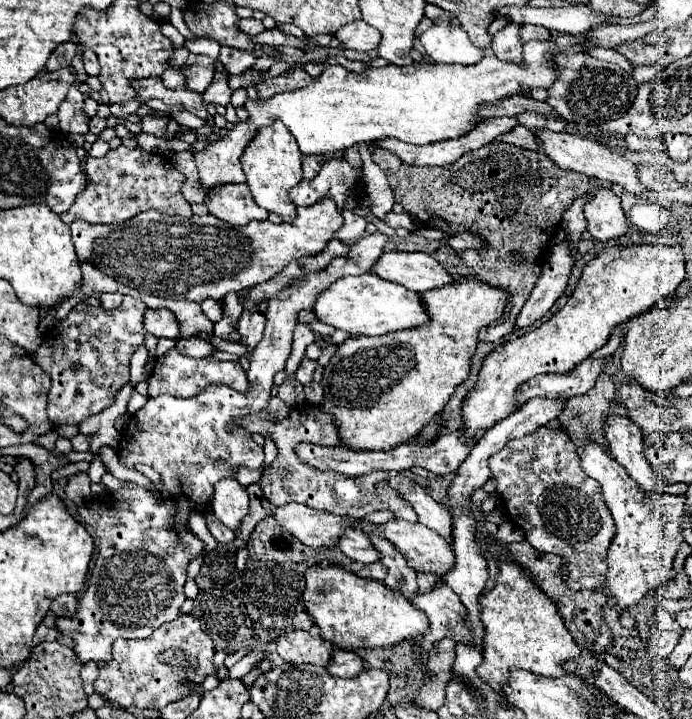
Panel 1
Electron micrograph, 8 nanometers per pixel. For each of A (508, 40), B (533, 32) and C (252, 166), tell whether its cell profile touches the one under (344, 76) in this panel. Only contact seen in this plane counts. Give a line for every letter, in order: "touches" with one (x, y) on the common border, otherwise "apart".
A: touches (508, 61)
B: touches (534, 39)
C: touches (254, 136)

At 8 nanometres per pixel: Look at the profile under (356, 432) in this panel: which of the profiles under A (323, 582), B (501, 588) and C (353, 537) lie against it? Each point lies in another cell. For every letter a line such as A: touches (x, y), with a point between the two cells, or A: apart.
A: apart
B: apart
C: apart

